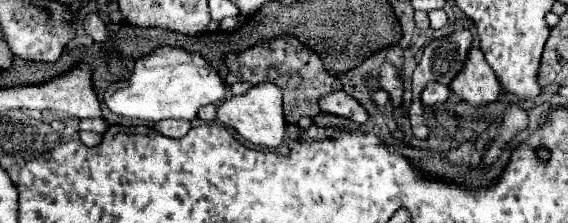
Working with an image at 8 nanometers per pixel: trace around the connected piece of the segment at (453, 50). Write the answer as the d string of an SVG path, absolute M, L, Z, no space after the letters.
M456 30L448 36L432 40L426 46L422 60L418 62L412 76L414 102L416 100L420 102L420 92L424 84L428 82L450 84L452 78L462 70L470 46L472 46L472 34L468 30Z

